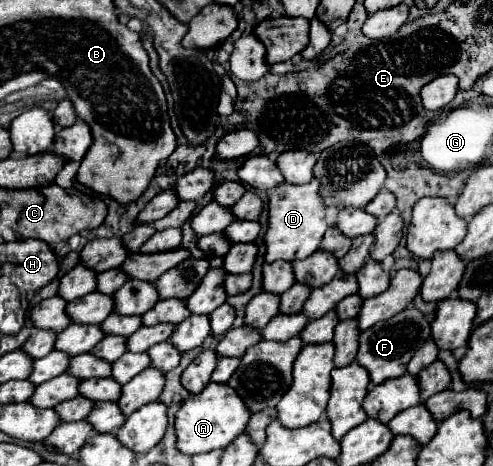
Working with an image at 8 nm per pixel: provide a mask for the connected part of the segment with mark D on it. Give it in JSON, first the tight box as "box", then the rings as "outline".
{"box":[265,179,327,261],"outline":[[[317,179],[305,183],[305,185],[293,185],[293,183],[281,183],[277,189],[269,195],[269,229],[265,233],[267,253],[265,261],[297,261],[305,259],[311,253],[315,253],[321,247],[323,235],[327,231],[325,221],[327,205],[321,197],[321,183]]]}

